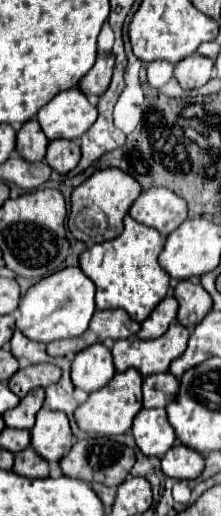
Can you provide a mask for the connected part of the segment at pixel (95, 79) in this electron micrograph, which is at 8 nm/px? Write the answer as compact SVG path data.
M98 52L96 64L92 66L92 70L78 84L80 90L84 94L102 96L104 90L108 90L108 86L110 86L112 68L114 68L114 54L112 52Z

